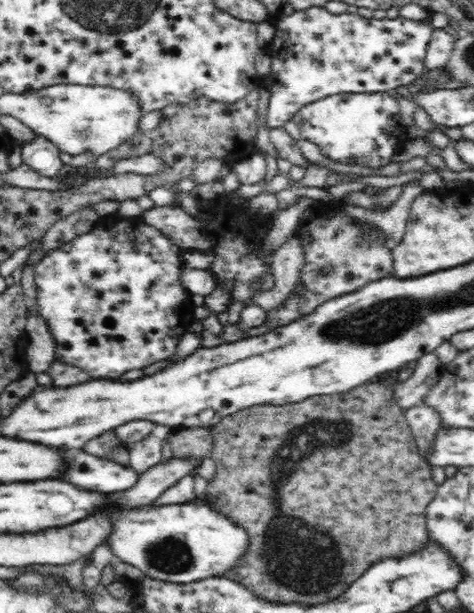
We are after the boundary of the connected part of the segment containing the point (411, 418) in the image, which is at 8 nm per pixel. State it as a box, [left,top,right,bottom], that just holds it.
[404,404,442,461]

